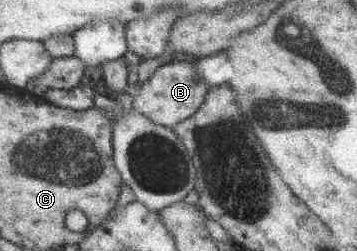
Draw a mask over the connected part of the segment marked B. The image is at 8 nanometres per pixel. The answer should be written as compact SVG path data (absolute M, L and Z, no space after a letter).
M174 60L166 65L159 67L157 73L141 86L140 94L134 97L133 107L135 110L147 115L153 122L175 128L181 121L194 115L194 112L201 107L205 96L207 95L207 85L197 76L195 72L195 63L193 60Z

